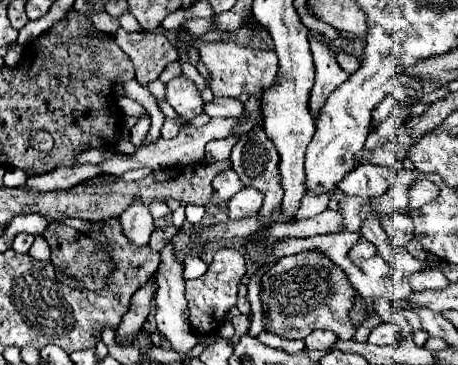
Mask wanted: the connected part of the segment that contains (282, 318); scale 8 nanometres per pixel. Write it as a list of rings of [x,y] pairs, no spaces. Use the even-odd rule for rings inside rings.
[[[301,252],[285,256],[261,278],[261,306],[263,306],[263,330],[277,334],[285,340],[303,340],[315,328],[333,330],[343,340],[353,338],[355,326],[349,322],[349,310],[353,306],[355,290],[351,288],[347,274],[319,252]]]

